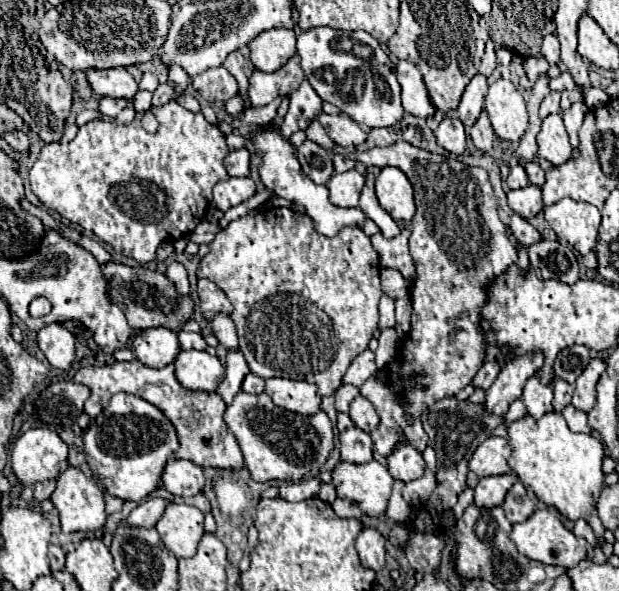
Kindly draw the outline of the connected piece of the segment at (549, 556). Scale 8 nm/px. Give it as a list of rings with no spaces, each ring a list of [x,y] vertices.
[[[536,510],[528,520],[512,524],[510,540],[516,544],[516,548],[518,548],[520,554],[528,556],[530,560],[538,560],[542,564],[558,564],[558,566],[564,566],[564,568],[574,568],[580,560],[586,560],[588,542],[584,538],[576,538],[548,510]]]

